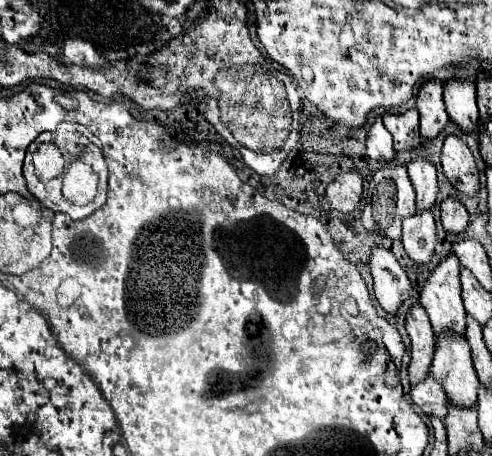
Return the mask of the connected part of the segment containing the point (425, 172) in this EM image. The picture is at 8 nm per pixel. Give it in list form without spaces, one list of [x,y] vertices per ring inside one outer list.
[[[417,159],[407,165],[407,171],[409,171],[409,179],[413,183],[413,189],[417,193],[417,211],[421,213],[425,209],[431,209],[435,205],[437,189],[439,189],[435,165],[425,159]]]

